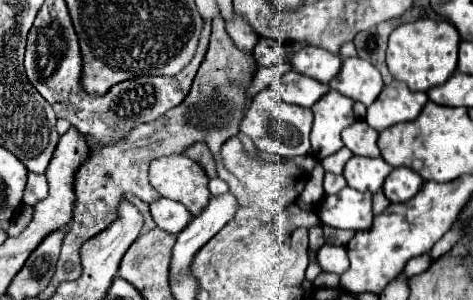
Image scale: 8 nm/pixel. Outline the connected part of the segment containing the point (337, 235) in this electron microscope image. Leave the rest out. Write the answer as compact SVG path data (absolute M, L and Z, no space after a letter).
M323 227L323 235L327 237L327 243L329 245L345 245L353 235L355 231L341 231L341 229L335 229L335 227Z

